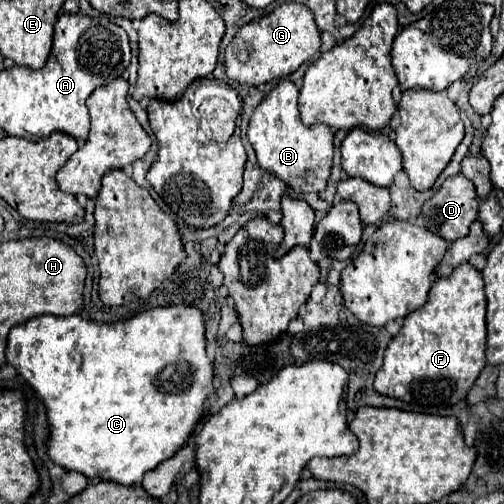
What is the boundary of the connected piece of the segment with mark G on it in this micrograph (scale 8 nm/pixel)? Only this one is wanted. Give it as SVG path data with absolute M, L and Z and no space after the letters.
M284 3L260 21L244 25L226 47L226 73L230 79L246 85L264 85L274 77L288 77L320 49L320 31L308 7L300 3Z

